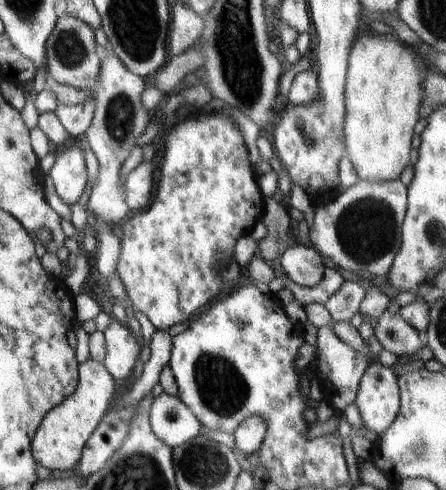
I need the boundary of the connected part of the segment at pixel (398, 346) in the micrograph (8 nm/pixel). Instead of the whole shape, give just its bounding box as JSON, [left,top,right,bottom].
[373,310,424,356]

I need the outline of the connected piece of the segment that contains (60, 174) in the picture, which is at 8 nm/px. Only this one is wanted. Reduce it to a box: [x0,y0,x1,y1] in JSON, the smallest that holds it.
[49,139,88,207]

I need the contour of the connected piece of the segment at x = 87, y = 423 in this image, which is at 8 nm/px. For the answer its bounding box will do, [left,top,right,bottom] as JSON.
[31,358,116,470]

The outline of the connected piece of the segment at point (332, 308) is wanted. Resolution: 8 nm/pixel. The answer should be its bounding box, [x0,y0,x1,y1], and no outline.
[323,281,365,323]

